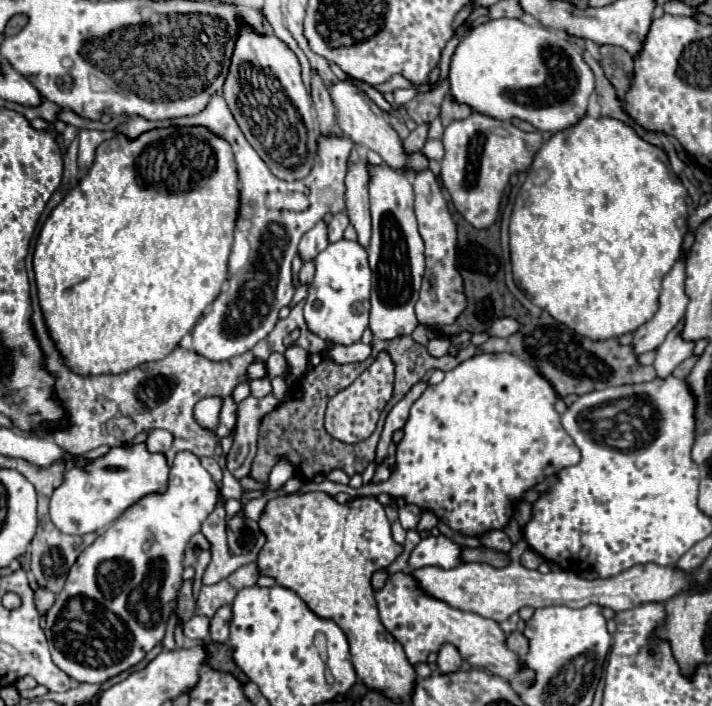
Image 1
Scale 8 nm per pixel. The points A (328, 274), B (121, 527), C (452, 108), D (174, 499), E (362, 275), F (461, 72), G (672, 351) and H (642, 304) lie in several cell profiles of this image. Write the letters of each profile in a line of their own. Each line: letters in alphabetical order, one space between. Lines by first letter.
A E
B D
C
F
G
H

